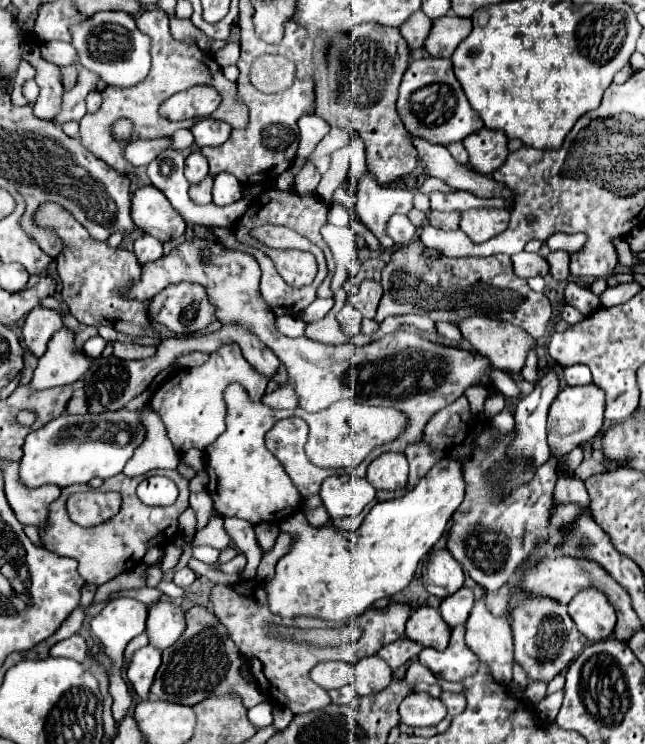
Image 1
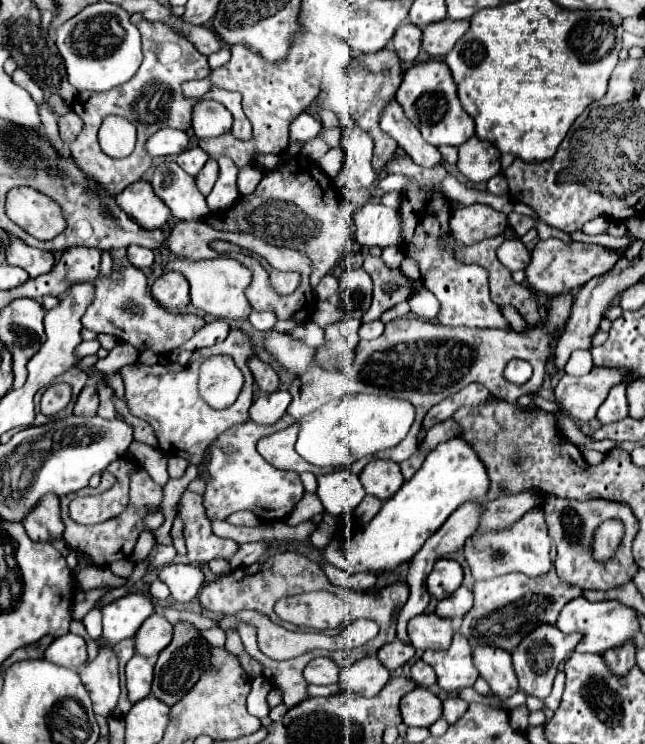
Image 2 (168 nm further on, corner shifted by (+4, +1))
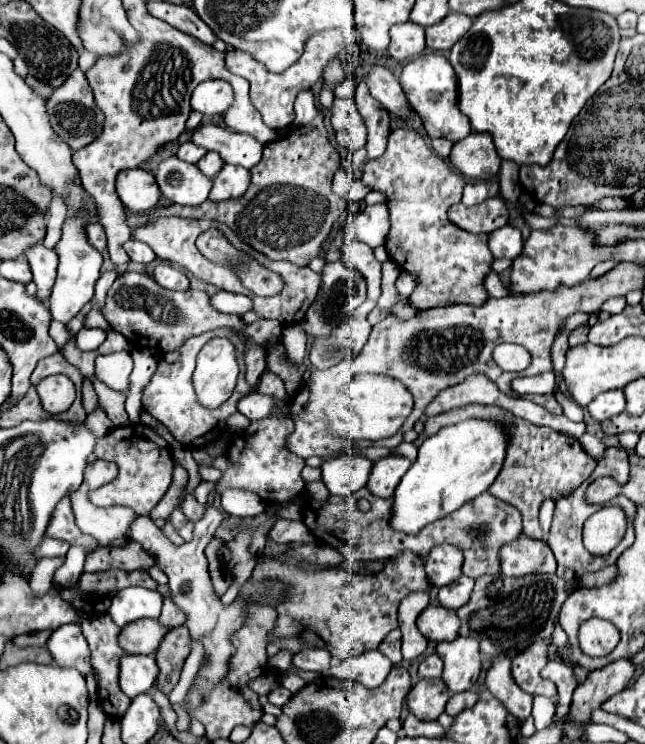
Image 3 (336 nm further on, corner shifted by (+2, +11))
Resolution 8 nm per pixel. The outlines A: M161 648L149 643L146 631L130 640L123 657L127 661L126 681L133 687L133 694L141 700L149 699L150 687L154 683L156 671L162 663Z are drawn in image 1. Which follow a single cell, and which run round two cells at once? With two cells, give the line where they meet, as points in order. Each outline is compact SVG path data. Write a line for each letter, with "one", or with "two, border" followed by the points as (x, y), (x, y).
A: two, border (149, 643), (138, 648), (130, 657), (128, 663)

